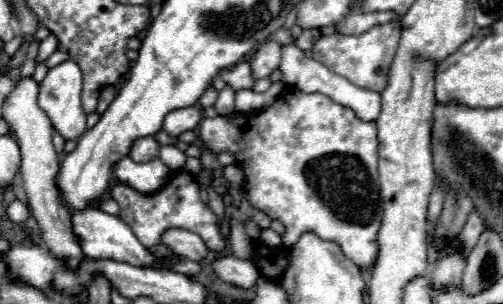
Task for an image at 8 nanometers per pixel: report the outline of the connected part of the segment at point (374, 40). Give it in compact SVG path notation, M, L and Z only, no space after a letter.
M391 21L387 25L379 25L369 29L363 35L341 35L341 33L331 33L323 35L317 39L313 47L313 57L321 59L323 65L327 65L333 73L347 77L351 83L373 89L373 91L383 91L387 83L387 71L391 67L391 61L395 57L397 45L401 37L401 25L399 21Z

